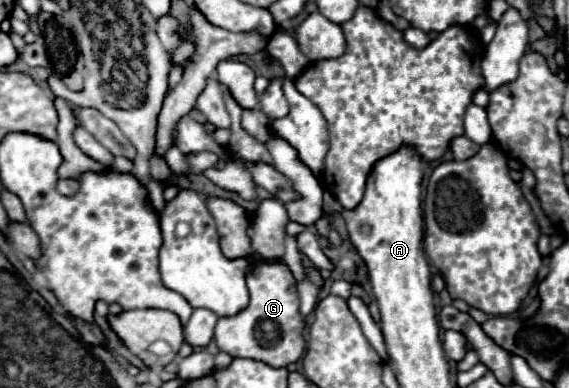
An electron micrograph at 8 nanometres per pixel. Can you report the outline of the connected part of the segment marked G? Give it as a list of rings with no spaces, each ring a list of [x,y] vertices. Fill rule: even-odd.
[[[264,261],[254,267],[254,271],[246,277],[246,283],[250,291],[250,305],[238,315],[218,319],[214,331],[218,349],[232,357],[262,361],[270,367],[286,367],[288,363],[296,363],[306,347],[306,321],[298,311],[298,293],[290,269],[282,261]]]

